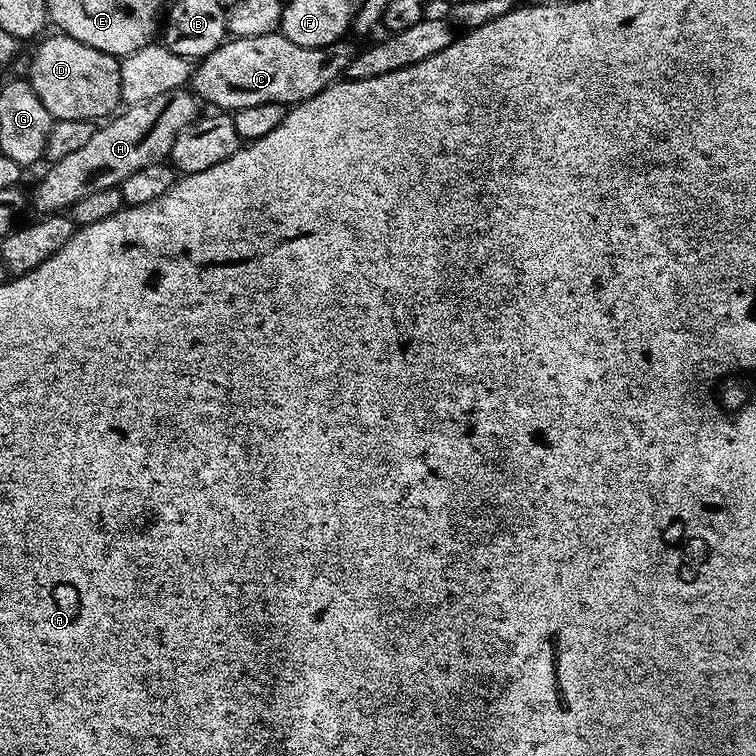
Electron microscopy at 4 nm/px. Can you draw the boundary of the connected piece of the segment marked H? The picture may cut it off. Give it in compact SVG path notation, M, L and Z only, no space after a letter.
M188 86L127 105L119 114L101 123L94 138L90 138L86 146L47 165L44 177L37 182L36 189L30 192L31 207L33 204L40 216L64 214L71 210L78 198L86 198L86 194L119 188L137 170L165 163L171 157L174 138L178 138L178 134L182 134L190 122L199 120L201 115L202 101Z

